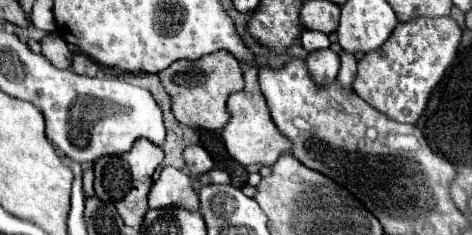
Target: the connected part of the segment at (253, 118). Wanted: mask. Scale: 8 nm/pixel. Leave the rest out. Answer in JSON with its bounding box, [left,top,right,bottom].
[222,67,290,165]

